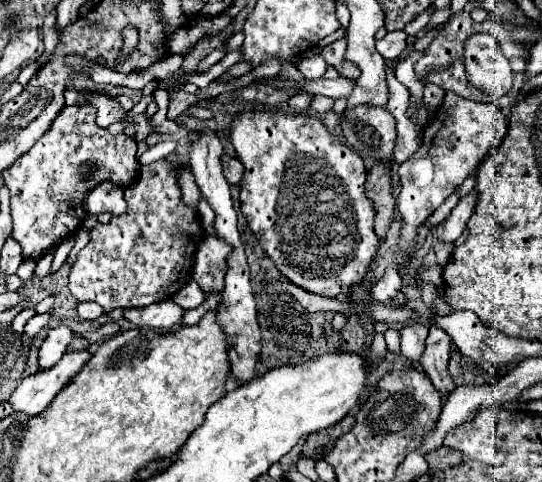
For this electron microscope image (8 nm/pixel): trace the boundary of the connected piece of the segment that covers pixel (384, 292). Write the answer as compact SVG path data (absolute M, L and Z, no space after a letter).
M399 264L391 266L385 272L385 276L373 286L371 298L375 304L387 304L389 300L393 300L401 292L401 276L397 270L399 270Z

